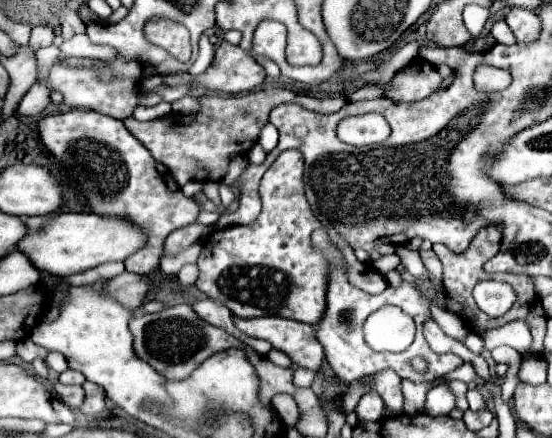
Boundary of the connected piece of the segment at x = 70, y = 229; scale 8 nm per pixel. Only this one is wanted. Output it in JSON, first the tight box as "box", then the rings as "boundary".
{"box":[19,213,145,277],"boundary":[[[61,213],[51,223],[47,223],[39,233],[29,233],[21,241],[19,249],[33,261],[39,271],[49,271],[51,275],[65,277],[93,269],[109,261],[125,261],[137,249],[145,245],[145,231],[123,217],[109,217],[97,213]]]}

